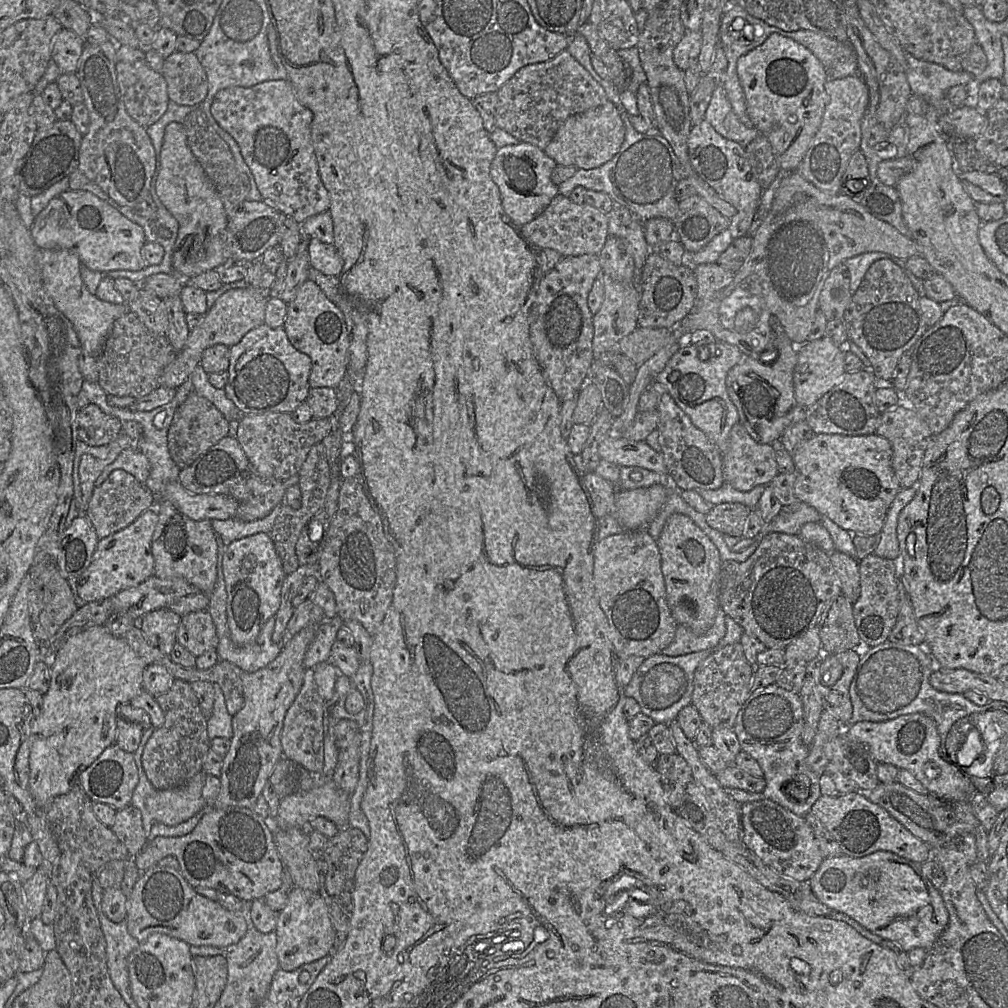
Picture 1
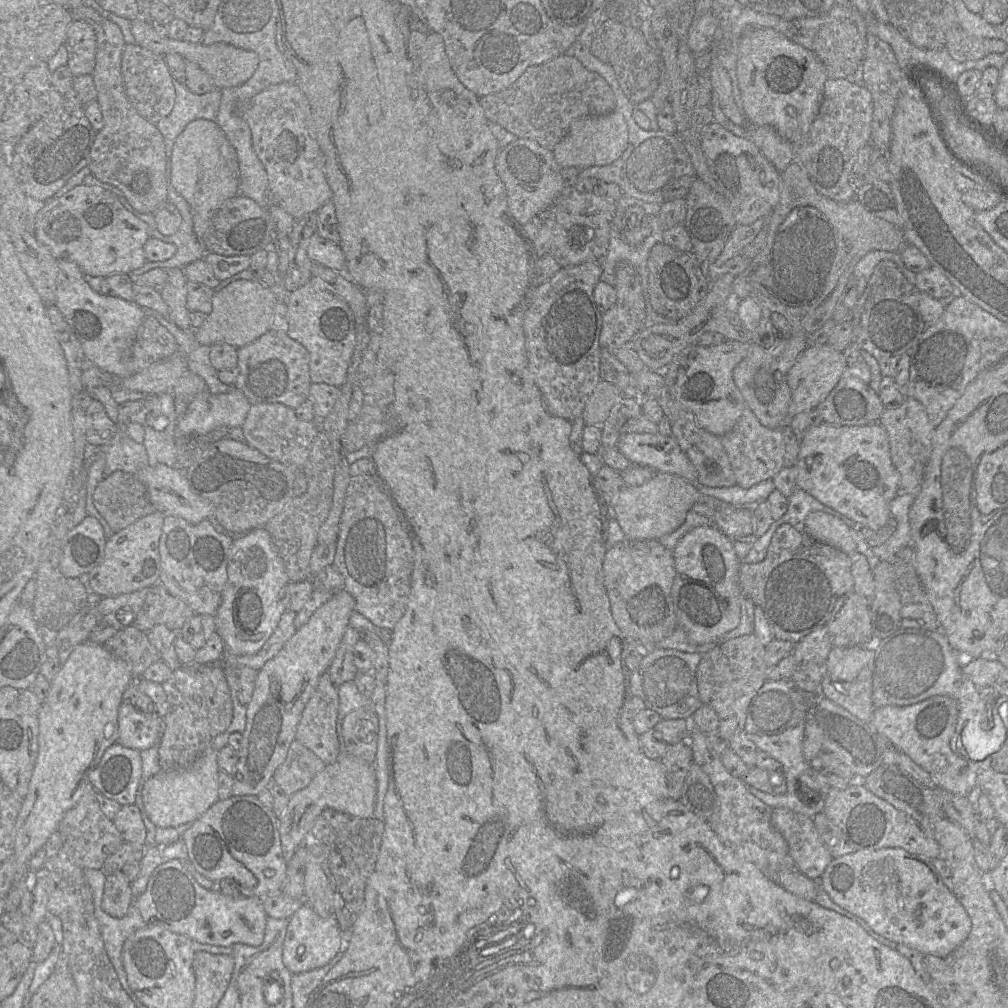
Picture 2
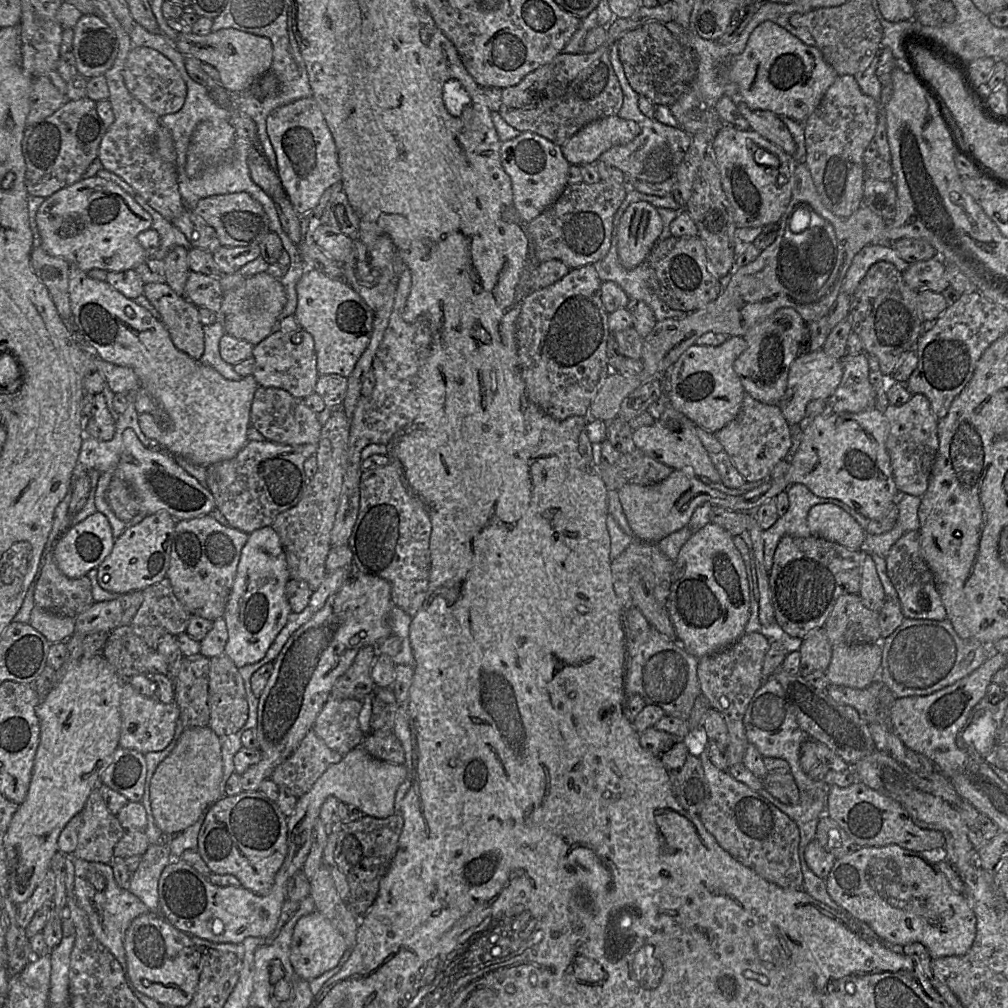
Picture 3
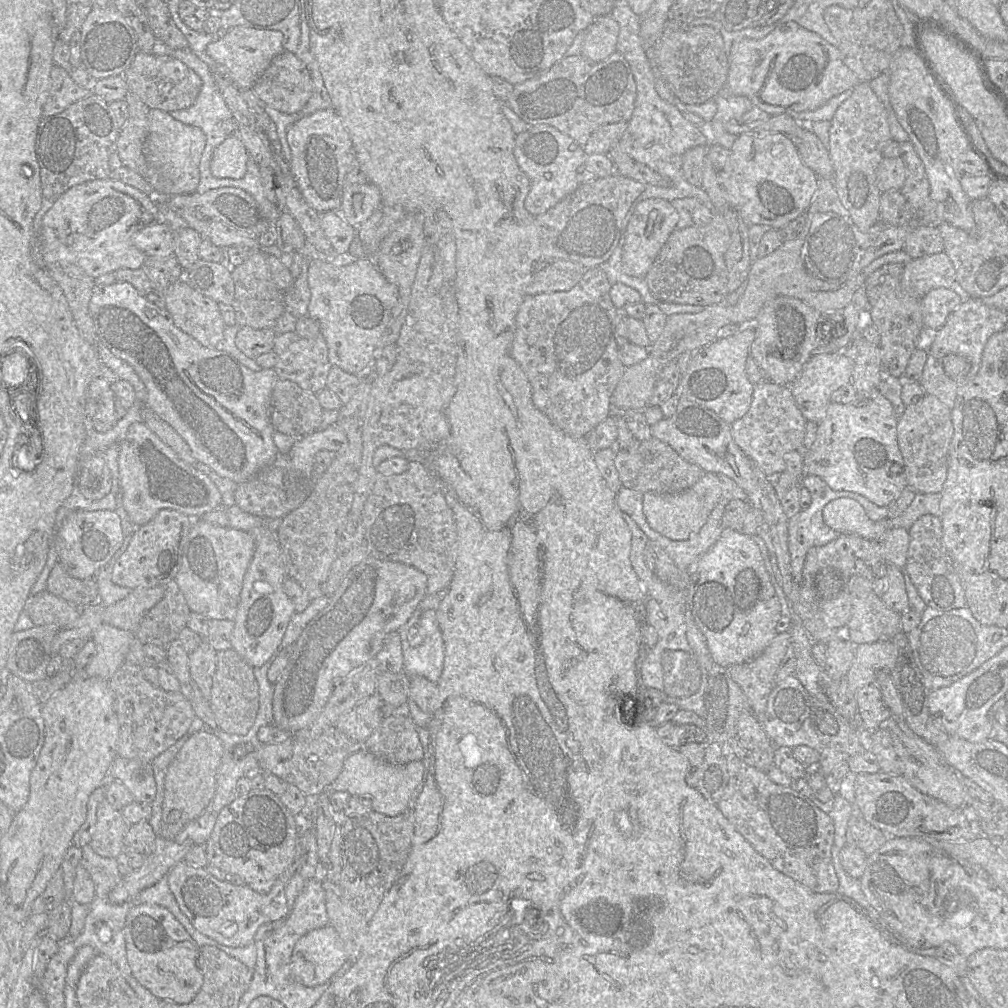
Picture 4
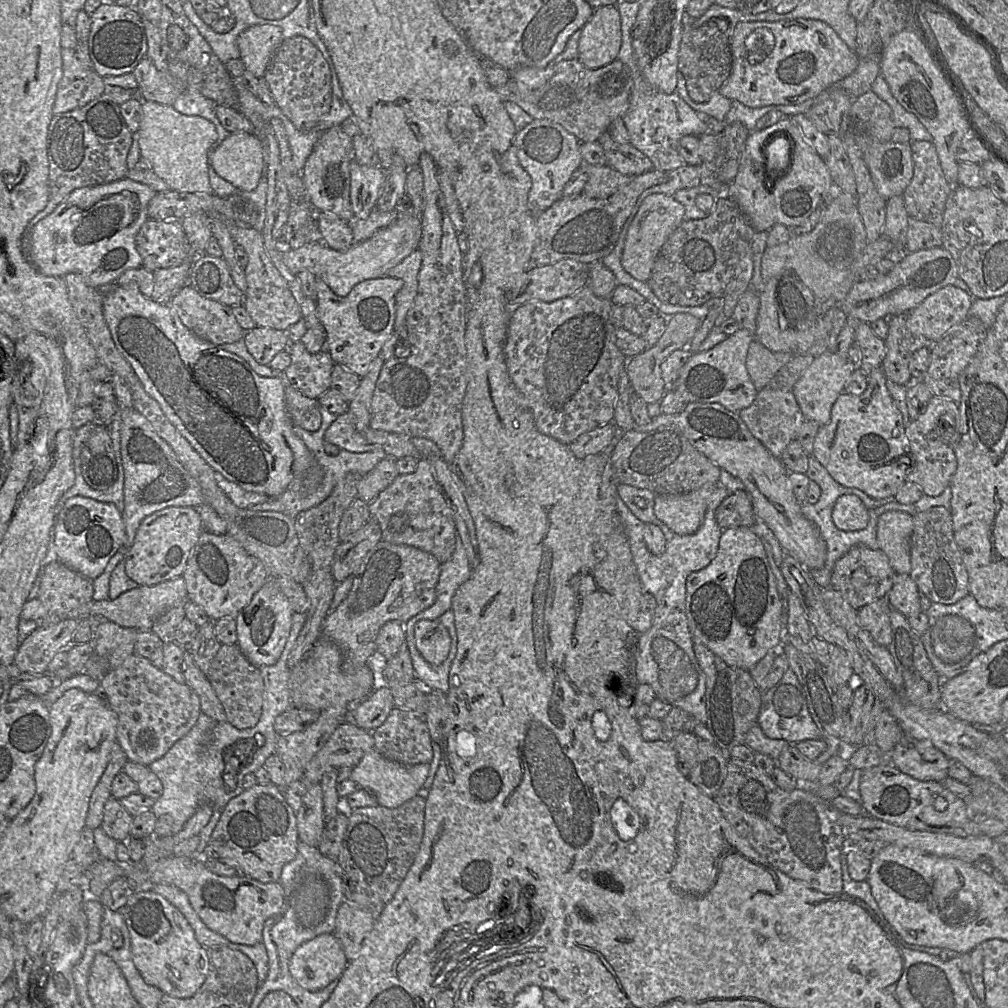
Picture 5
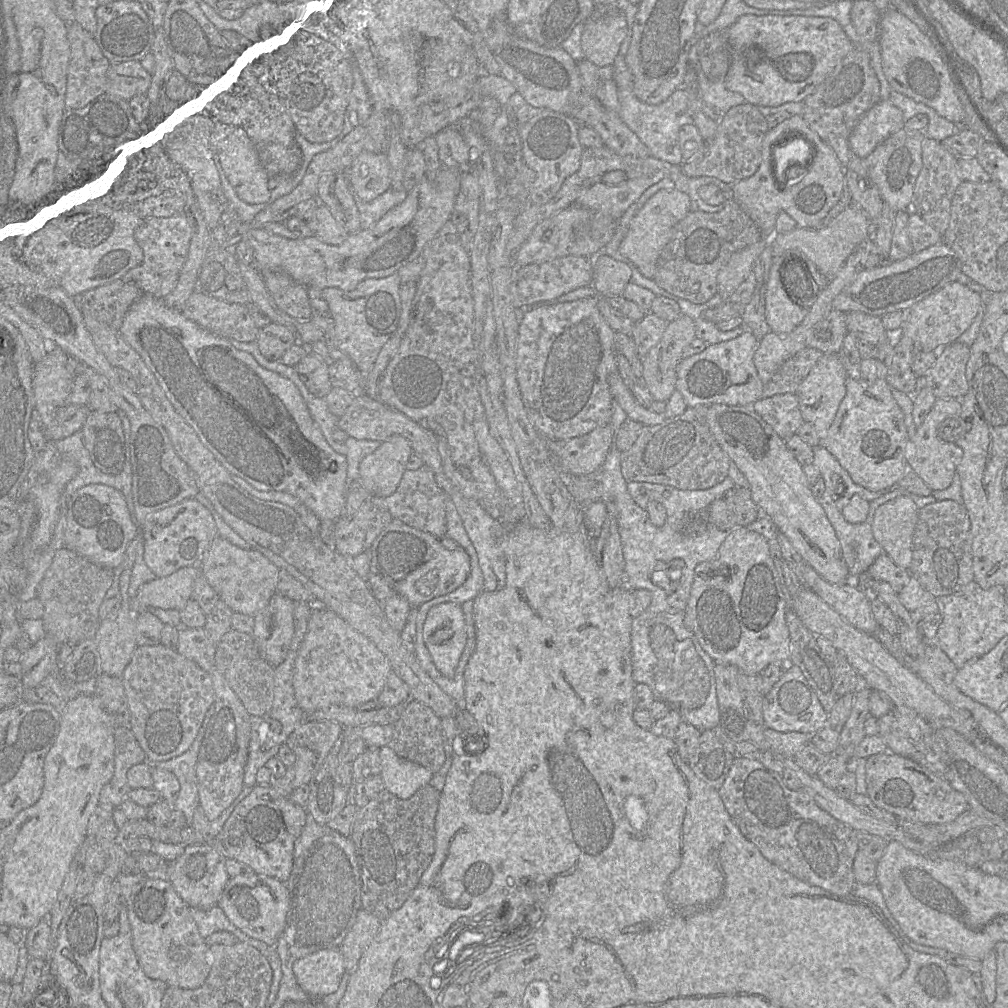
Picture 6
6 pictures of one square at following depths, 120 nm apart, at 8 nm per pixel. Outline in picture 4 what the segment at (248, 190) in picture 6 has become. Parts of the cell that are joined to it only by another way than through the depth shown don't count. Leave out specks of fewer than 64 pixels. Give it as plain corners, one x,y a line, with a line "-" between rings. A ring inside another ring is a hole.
229,136
213,153
211,173
216,178
240,179
249,159
243,143
236,136

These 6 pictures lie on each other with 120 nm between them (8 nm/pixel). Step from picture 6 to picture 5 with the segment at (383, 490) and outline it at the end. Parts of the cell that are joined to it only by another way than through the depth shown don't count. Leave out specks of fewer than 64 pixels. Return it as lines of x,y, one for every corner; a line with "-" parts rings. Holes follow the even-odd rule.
386,457
364,475
358,484
358,497
365,502
374,500
399,475
396,459

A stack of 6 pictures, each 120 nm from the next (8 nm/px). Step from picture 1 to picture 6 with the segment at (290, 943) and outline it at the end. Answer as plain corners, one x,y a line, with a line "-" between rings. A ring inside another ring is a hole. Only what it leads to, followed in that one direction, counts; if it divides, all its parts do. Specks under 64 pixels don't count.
324,949
300,958
293,971
298,985
313,1000
334,993
347,972
339,949

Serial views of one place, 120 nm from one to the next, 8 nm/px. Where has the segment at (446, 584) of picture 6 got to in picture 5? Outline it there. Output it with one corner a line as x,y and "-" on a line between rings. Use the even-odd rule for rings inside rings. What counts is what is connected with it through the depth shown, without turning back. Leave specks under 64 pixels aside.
380,540
366,554
352,576
349,592
335,610
329,611
321,630
321,636
341,648
345,673
354,673
368,664
368,659
376,652
379,630
386,622
398,620
405,623
434,603
441,565
429,552
384,540

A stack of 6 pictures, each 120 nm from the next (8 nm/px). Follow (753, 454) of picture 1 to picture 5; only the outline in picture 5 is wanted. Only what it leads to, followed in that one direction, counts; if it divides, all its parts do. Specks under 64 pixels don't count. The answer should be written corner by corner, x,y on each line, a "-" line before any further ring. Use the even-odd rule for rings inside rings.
770,387
758,391
754,403
740,412
740,417
750,433
778,459
782,458
790,442
797,439
806,420
792,391
777,390

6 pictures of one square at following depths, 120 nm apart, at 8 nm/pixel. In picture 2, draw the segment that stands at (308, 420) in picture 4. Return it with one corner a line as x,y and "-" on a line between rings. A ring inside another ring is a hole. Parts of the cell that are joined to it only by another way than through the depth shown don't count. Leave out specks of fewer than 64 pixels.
280,403
251,405
242,425
245,442
266,457
302,469
314,440
320,431
318,421
305,421
296,416
295,410

